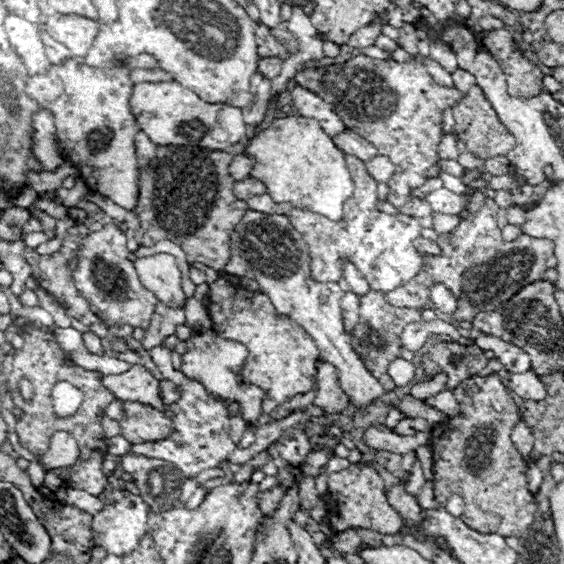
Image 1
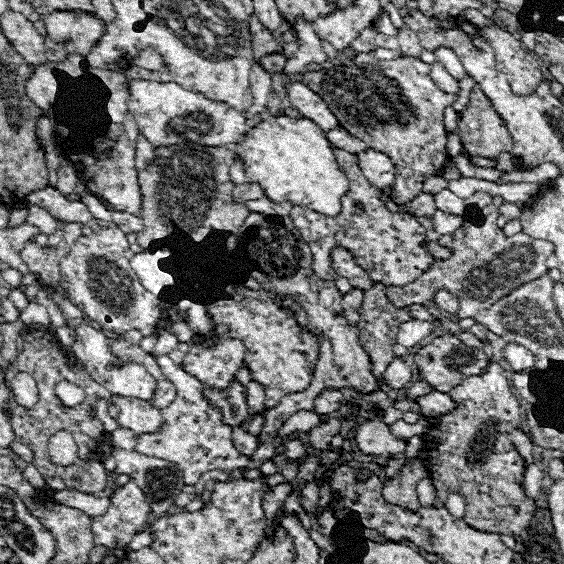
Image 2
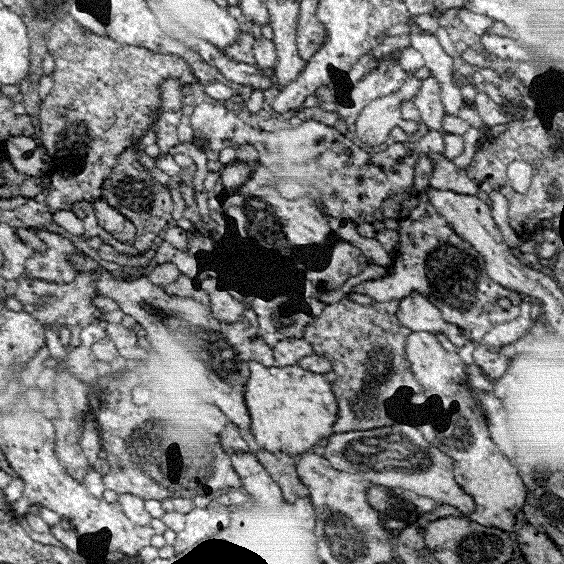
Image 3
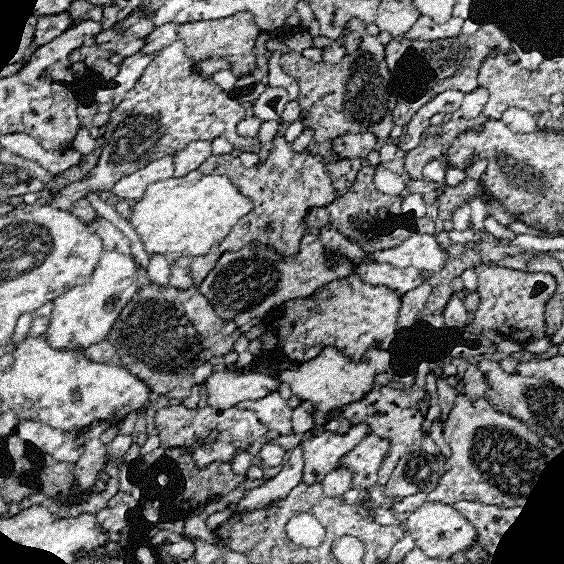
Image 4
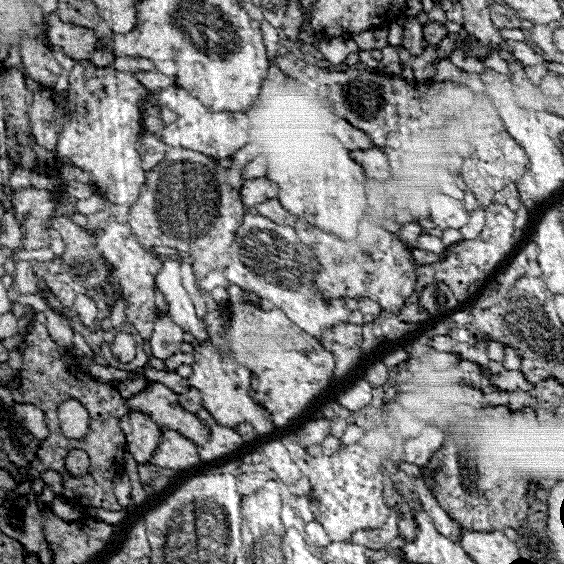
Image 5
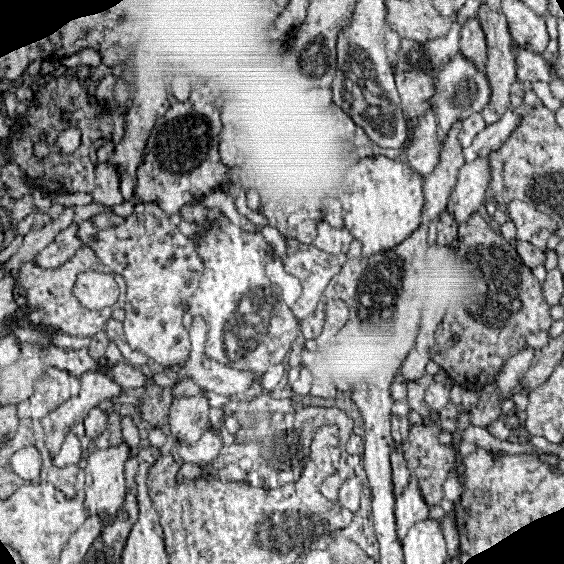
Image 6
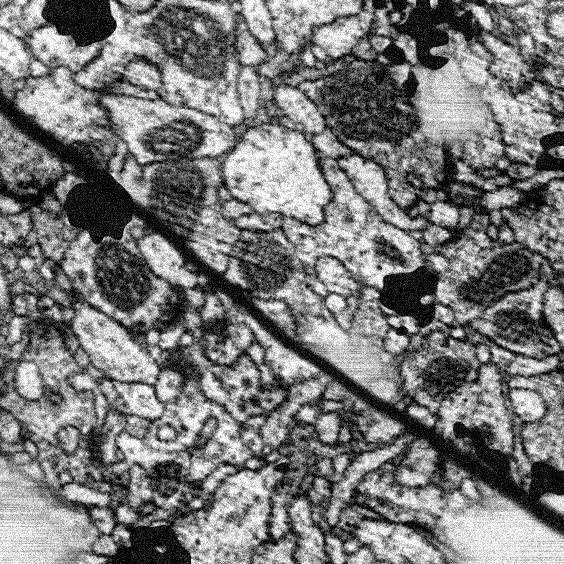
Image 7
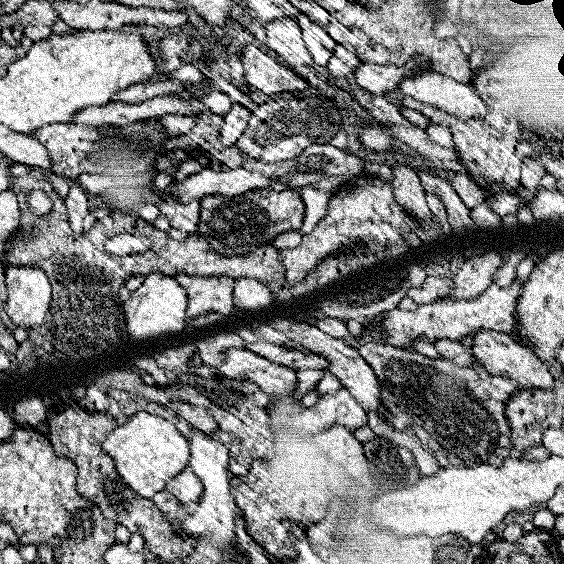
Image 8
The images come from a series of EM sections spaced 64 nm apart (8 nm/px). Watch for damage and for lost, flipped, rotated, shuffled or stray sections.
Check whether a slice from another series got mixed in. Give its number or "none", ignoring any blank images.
8

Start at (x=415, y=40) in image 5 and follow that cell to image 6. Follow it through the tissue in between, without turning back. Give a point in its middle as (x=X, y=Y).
(x=551, y=290)

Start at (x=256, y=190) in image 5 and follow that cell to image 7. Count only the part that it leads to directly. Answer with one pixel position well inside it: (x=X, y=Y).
(x=232, y=210)

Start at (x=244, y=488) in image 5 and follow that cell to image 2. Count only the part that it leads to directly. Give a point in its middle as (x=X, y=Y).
(x=272, y=504)

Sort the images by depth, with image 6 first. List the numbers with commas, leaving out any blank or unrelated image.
6, 3, 7, 2, 1, 4, 5

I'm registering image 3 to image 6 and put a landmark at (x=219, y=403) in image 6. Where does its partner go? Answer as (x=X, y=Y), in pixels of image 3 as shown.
(x=214, y=164)

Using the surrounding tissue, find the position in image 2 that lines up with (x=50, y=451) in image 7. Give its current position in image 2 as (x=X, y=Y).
(x=44, y=459)

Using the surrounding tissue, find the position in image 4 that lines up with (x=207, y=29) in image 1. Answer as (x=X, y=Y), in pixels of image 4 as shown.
(x=20, y=249)

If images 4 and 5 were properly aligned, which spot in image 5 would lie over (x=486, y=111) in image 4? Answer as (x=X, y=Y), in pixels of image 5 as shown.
(x=517, y=395)

